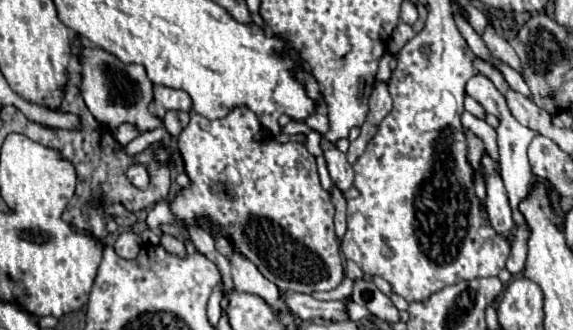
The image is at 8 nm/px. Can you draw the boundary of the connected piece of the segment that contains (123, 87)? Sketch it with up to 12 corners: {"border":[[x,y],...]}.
{"border":[[84,47],[82,95],[108,129],[162,125],[148,113],[152,83],[126,65]]}

